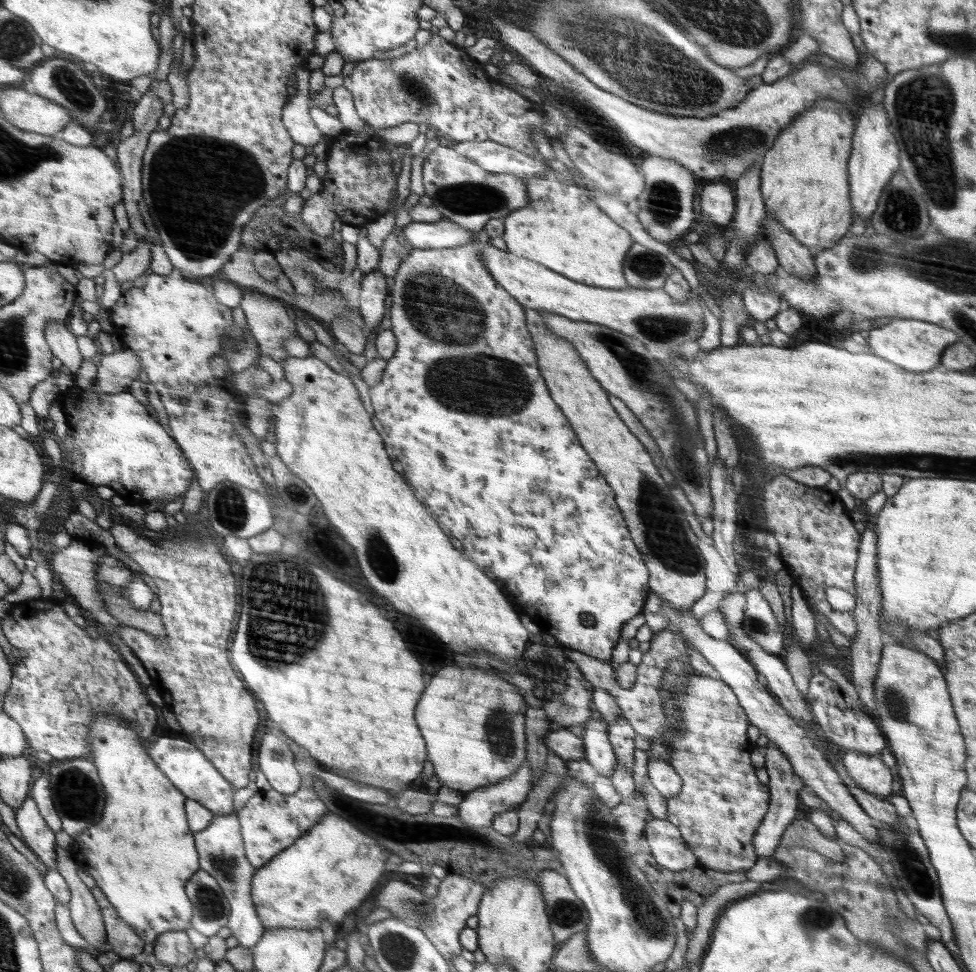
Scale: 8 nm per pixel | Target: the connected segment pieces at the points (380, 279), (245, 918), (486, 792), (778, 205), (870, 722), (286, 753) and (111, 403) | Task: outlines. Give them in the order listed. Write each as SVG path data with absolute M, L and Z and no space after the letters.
M378 269L370 271L363 275L363 279L361 280L361 289L359 292L359 300L358 302L354 302L360 310L361 317L365 320L365 326L370 328L371 334L373 329L377 331L380 328L380 321L386 311L384 309L384 302L389 300L389 278L385 276L382 271Z
M238 814L216 816L212 825L196 833L195 838L201 857L201 868L210 872L221 883L222 889L230 899L233 913L229 920L229 928L233 931L233 936L238 939L238 945L253 950L258 940L263 937L265 926L251 897L252 880L257 870L246 858Z
M522 763L508 779L465 794L458 805L458 817L470 829L491 827L496 814L516 811L527 799L531 788L531 768Z
M818 99L793 121L780 129L780 136L766 152L761 169L761 195L767 214L787 228L814 255L836 246L853 224L853 203L850 200L849 158L854 134L854 116L850 106L834 99Z
M823 673L814 675L809 680L807 704L811 707L814 719L828 742L843 746L848 751L869 755L880 755L881 750L888 745L881 728L870 715L869 708L852 699L835 681Z
M266 732L258 748L258 766L274 790L294 794L302 785L294 753L276 735Z
M75 385L63 395L62 406L68 415L71 435L58 441L61 443L63 454L68 454L69 468L82 480L114 486L113 489L124 498L126 504L142 506L152 500L176 502L180 496L184 498L188 494L194 478L198 478L189 456L175 436L156 421L148 408L131 394L130 390L123 394L110 394L98 391L94 385L89 389Z

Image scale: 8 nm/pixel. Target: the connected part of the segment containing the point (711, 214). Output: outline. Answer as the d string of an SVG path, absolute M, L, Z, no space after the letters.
M713 181L700 194L699 208L704 218L716 225L727 225L735 213L734 187L726 182Z

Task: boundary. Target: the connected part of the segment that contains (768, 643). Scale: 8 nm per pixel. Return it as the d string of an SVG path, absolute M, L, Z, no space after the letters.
M759 589L744 592L746 614L743 631L766 652L778 654L783 648L784 628L769 601Z

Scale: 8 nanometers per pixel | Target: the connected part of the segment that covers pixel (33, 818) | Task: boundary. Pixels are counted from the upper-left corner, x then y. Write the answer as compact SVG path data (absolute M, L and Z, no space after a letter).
M29 796L26 804L18 810L17 823L26 843L44 862L49 870L59 871L59 858L56 854L57 833L50 828L37 800Z

